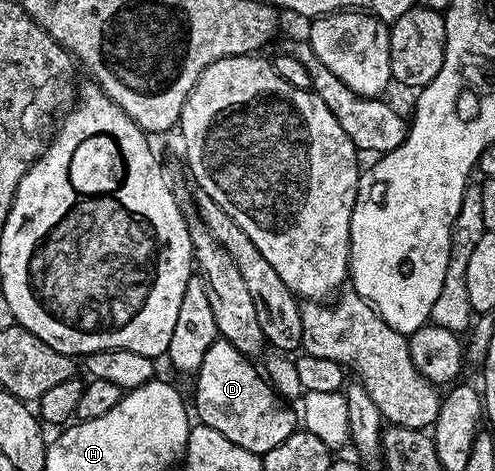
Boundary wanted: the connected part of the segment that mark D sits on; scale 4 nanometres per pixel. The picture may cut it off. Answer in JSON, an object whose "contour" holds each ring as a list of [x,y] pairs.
{"contour":[[[218,340],[211,343],[203,363],[197,368],[197,413],[199,421],[225,435],[231,443],[237,444],[255,454],[265,454],[278,447],[298,428],[298,414],[288,409],[286,402],[278,397],[268,380],[231,343]]]}

